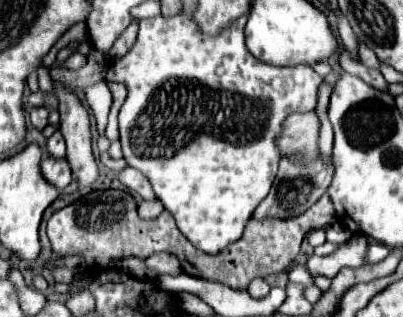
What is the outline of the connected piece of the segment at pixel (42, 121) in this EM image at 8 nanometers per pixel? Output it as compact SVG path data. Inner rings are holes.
M32 108L30 120L32 120L32 126L36 126L38 130L44 130L48 126L48 108Z

